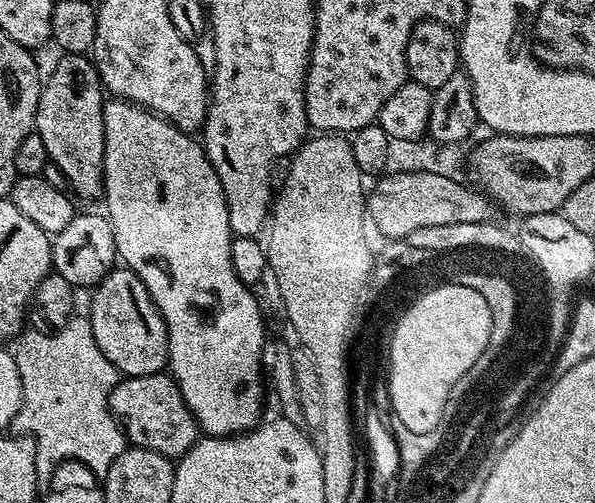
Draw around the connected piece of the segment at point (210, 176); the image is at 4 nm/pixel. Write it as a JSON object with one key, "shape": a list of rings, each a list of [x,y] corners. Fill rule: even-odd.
{"shape":[[[107,100],[103,104],[103,123],[105,124],[105,156],[103,157],[103,189],[107,207],[105,213],[111,221],[113,240],[115,241],[116,255],[121,259],[122,265],[131,270],[145,284],[149,296],[155,302],[160,316],[167,325],[167,361],[169,373],[179,386],[181,396],[187,407],[195,417],[204,435],[225,438],[236,434],[254,430],[260,425],[263,414],[263,380],[265,384],[265,358],[263,362],[263,341],[267,338],[267,330],[263,327],[263,314],[259,311],[259,302],[255,299],[256,291],[247,286],[237,276],[231,259],[231,225],[229,224],[229,208],[225,200],[225,192],[221,188],[221,180],[207,159],[207,152],[203,149],[202,141],[195,142],[188,131],[177,128],[172,122],[152,114],[145,106],[137,106],[133,102],[122,100]]]}

